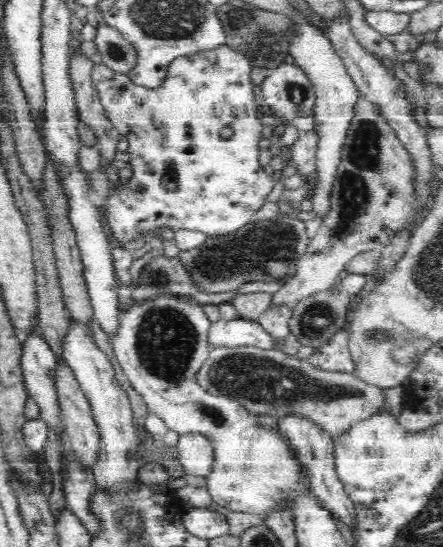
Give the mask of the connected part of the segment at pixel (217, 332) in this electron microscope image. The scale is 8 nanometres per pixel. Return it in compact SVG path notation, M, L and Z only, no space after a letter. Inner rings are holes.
M236 318L234 320L218 319L211 322L207 332L209 351L240 348L240 346L270 350L271 340L266 331L256 321Z

